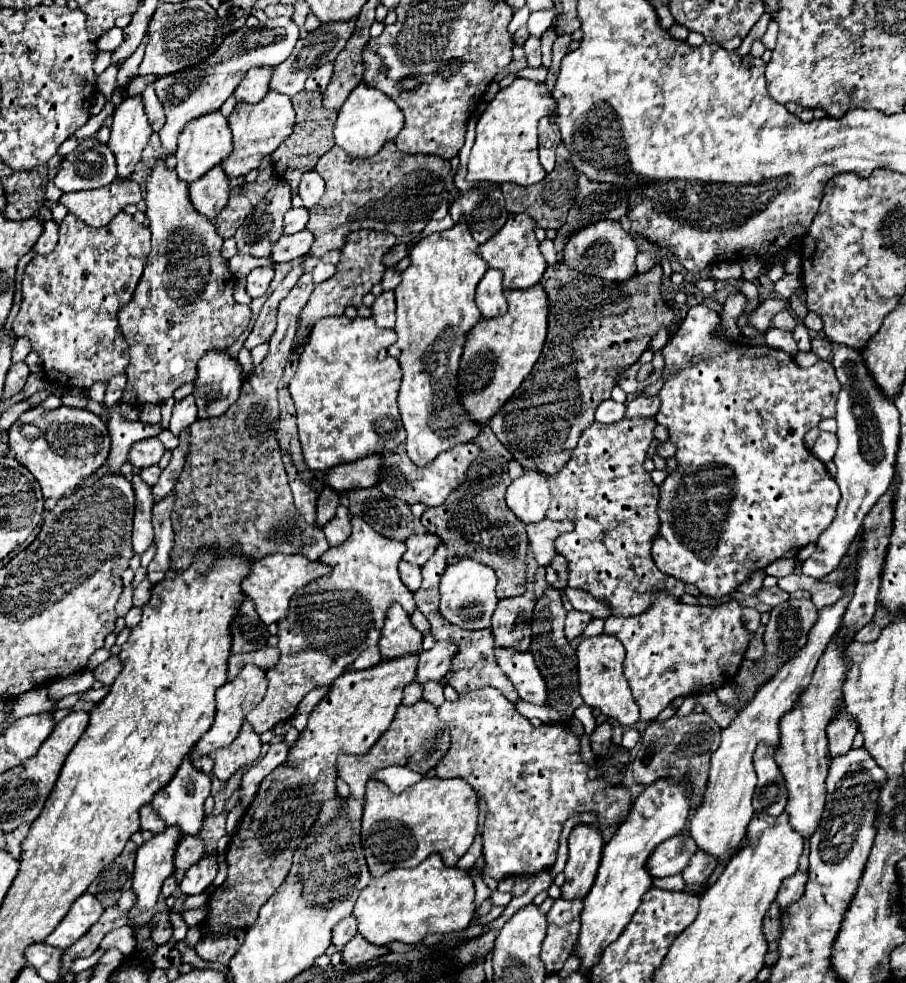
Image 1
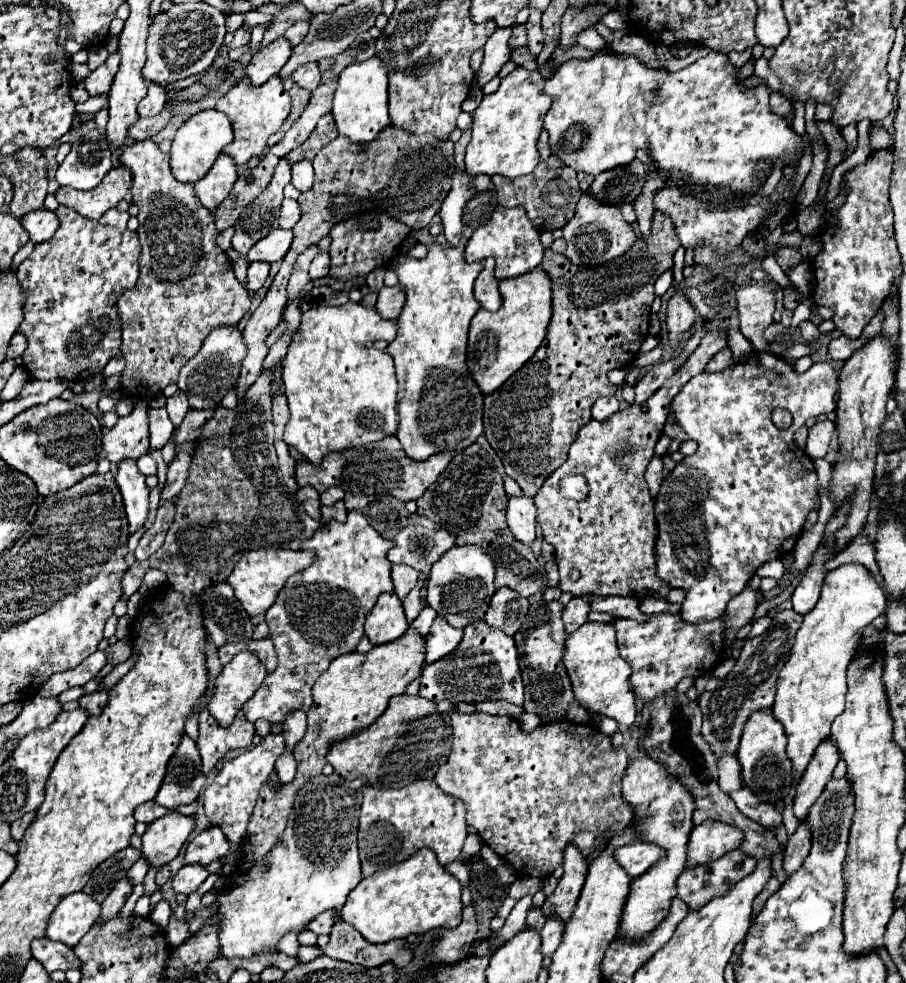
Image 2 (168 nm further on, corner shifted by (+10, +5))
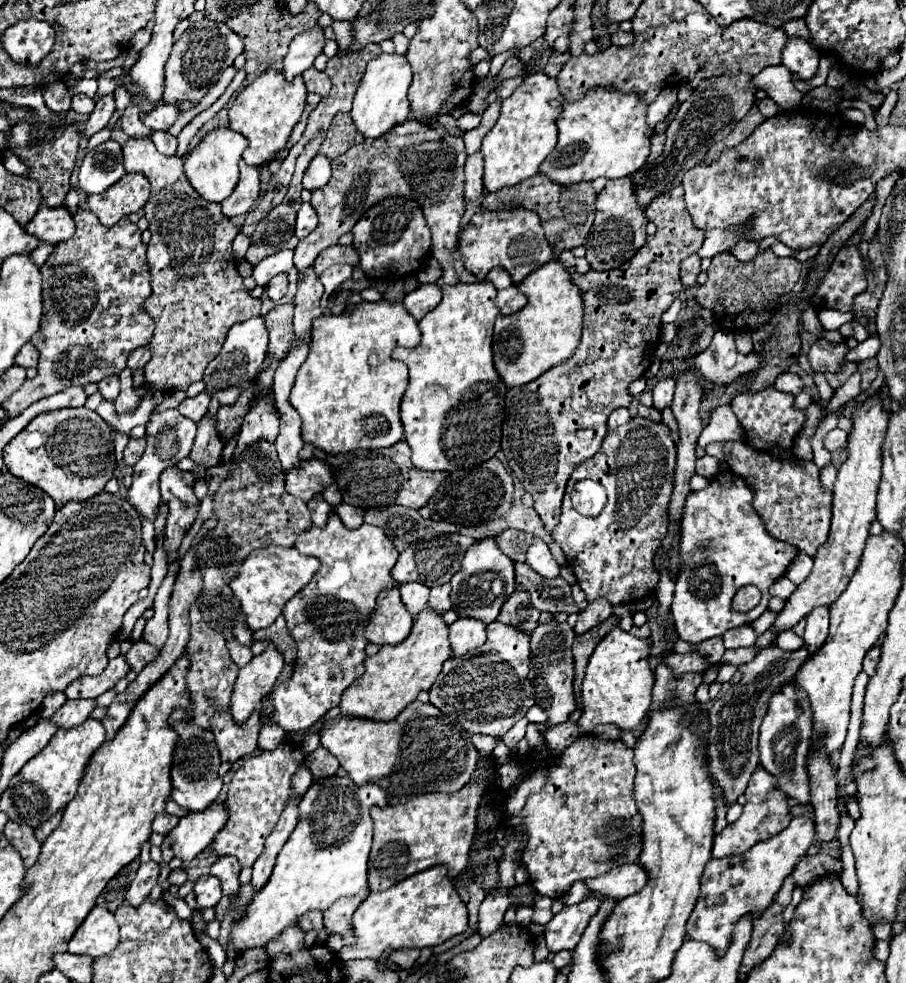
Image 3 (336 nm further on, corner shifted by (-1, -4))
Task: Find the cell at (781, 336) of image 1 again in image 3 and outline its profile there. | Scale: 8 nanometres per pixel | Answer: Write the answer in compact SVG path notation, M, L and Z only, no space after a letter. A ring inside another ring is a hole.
M878 335L870 336L864 342L858 343L858 345L849 349L846 354L846 359L849 362L860 362L868 358L875 357L880 349L881 342Z

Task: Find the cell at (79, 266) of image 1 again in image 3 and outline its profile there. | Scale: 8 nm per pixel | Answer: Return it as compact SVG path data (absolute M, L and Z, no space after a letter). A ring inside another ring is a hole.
M78 209L74 213L74 221L76 233L68 241L58 243L54 253L40 267L44 315L38 333L32 335L32 343L40 351L40 361L36 367L38 375L34 379L26 379L24 385L12 397L8 397L8 401L2 403L6 419L20 415L28 405L60 393L70 385L98 383L106 375L120 373L126 367L128 355L136 347L142 347L152 339L154 321L144 309L144 301L152 295L152 287L142 231L134 223L130 223L128 217L122 217L114 227L104 227L88 209Z

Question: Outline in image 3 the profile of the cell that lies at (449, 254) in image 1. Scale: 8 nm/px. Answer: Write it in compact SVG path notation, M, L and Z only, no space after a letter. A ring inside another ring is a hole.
M488 281L474 285L438 285L444 293L444 299L420 321L420 345L414 349L398 347L394 349L392 359L406 363L410 369L410 383L402 399L400 417L404 425L404 439L412 449L414 467L422 471L438 469L452 473L456 469L480 465L498 453L504 421L504 397L508 389L504 381L500 381L500 375L492 363L492 329L494 319L500 313L494 303L496 289Z

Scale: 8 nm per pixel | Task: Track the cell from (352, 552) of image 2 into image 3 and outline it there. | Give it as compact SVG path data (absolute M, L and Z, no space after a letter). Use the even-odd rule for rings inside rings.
M334 511L326 527L312 525L308 533L296 539L294 547L304 555L320 559L320 569L284 607L298 657L294 675L274 687L270 695L274 713L268 717L268 721L278 723L284 731L310 729L340 703L344 689L364 673L364 647L368 645L368 641L364 641L364 627L370 621L378 593L396 585L390 571L398 559L398 551L384 529L366 523L358 529L348 529Z

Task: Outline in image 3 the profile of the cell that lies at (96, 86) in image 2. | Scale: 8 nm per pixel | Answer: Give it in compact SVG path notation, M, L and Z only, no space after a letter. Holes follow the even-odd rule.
M106 95L106 97L102 97L102 99L96 103L94 111L90 113L90 117L88 117L88 121L86 121L84 137L90 139L94 133L102 131L102 129L108 125L112 113L114 113L114 95Z

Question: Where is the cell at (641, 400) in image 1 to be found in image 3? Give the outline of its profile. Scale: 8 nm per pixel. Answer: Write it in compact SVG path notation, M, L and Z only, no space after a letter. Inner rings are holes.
M666 377L666 379L660 379L652 391L654 395L654 407L658 411L662 411L664 407L668 407L672 403L672 397L674 397L674 379Z

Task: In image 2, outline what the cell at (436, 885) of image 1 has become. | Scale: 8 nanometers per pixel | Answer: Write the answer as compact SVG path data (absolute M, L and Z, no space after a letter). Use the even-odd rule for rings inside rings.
M421 848L411 858L363 878L341 908L341 918L355 926L371 944L383 944L409 934L423 934L433 928L455 928L461 922L461 882L435 858L435 852Z

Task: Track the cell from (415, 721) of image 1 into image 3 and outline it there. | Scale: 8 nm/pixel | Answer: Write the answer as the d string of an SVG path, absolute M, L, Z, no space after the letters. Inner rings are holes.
M414 701L388 723L342 715L330 719L320 731L320 745L340 761L356 785L376 783L386 793L388 805L400 805L432 791L460 791L478 763L470 735L432 703L422 701Z

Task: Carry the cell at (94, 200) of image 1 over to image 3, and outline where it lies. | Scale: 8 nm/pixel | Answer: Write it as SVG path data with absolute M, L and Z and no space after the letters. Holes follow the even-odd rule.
M132 173L116 181L112 189L100 195L90 195L86 201L86 207L100 219L102 225L112 227L122 217L142 209L148 197L150 197L148 179L142 173Z

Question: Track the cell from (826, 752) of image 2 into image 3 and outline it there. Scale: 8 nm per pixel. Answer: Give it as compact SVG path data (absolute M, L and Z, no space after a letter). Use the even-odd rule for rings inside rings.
M794 817L794 821L782 833L770 837L760 845L754 845L748 853L742 853L740 857L710 859L702 873L702 889L688 919L686 935L694 941L708 943L716 951L716 957L722 957L732 943L736 921L746 915L758 919L766 911L766 907L772 903L774 895L782 887L784 879L792 873L792 865L796 865L800 857L806 857L812 843L814 821Z

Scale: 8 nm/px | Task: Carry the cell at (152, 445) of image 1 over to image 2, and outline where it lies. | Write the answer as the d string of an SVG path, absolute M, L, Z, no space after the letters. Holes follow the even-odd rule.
M139 400L131 414L121 416L117 424L103 436L103 450L107 452L107 460L113 464L119 464L121 460L137 460L145 454L149 454L149 430L147 430L147 414L145 414L147 402Z

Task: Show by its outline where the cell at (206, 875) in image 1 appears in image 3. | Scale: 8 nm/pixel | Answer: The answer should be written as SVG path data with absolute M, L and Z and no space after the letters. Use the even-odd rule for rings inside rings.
M204 875L196 881L194 885L194 891L196 891L196 901L198 901L198 907L200 909L206 909L206 907L216 907L220 897L222 897L222 889L220 889L220 881L218 877L214 875Z

